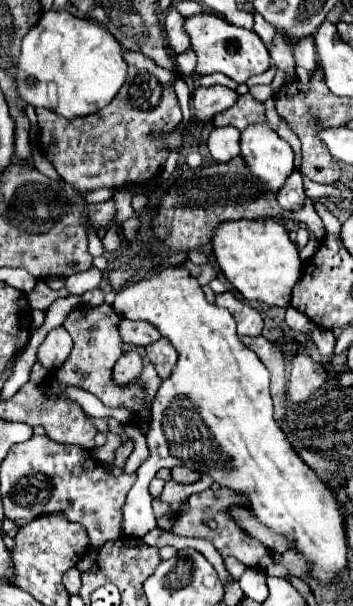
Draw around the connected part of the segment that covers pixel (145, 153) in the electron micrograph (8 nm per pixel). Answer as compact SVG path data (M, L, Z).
M123 52L123 60L129 66L127 80L119 94L103 110L69 122L55 112L37 108L37 146L43 154L47 154L47 160L55 166L59 176L77 192L113 188L129 182L141 184L157 176L163 170L167 152L159 150L151 134L167 132L183 120L177 94L173 90L177 74L155 64L141 52Z

